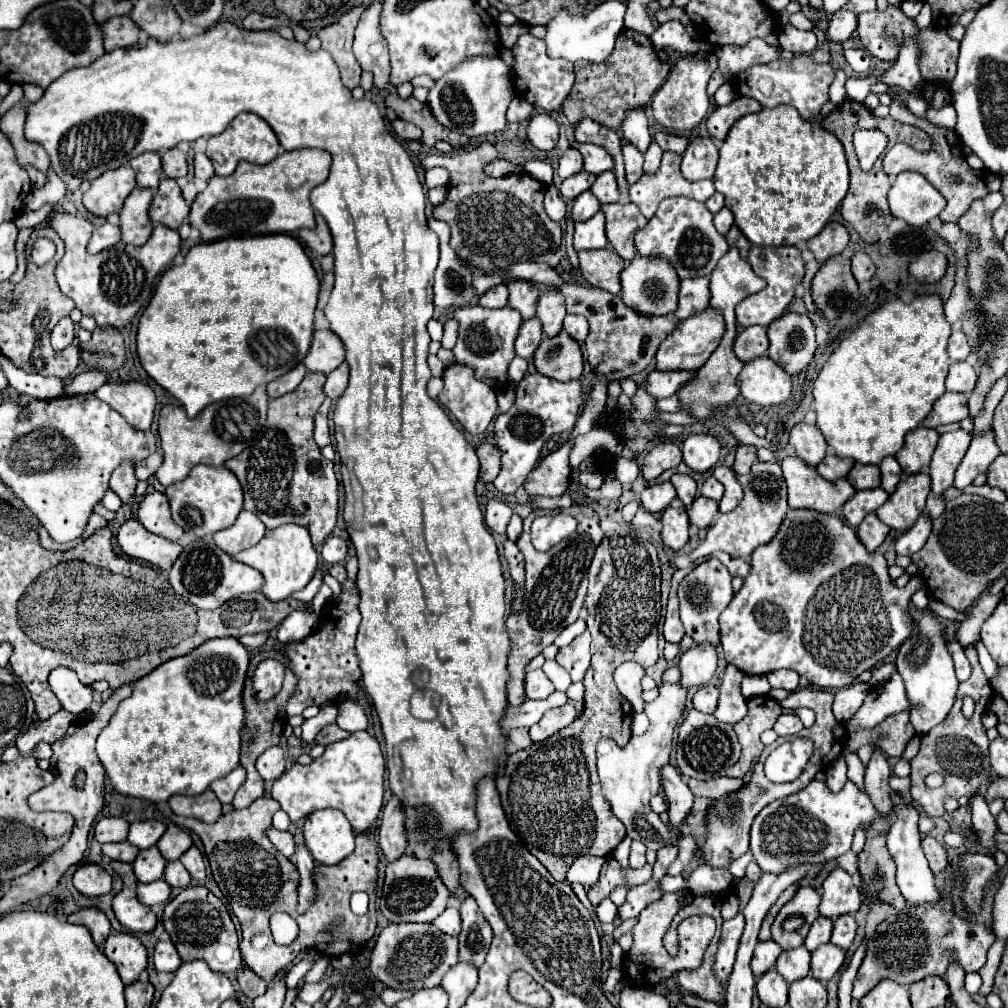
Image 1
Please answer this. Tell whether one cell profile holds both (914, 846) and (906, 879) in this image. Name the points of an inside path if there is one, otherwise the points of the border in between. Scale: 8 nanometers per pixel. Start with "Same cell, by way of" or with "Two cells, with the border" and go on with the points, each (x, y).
Same cell, by way of (912, 863)

